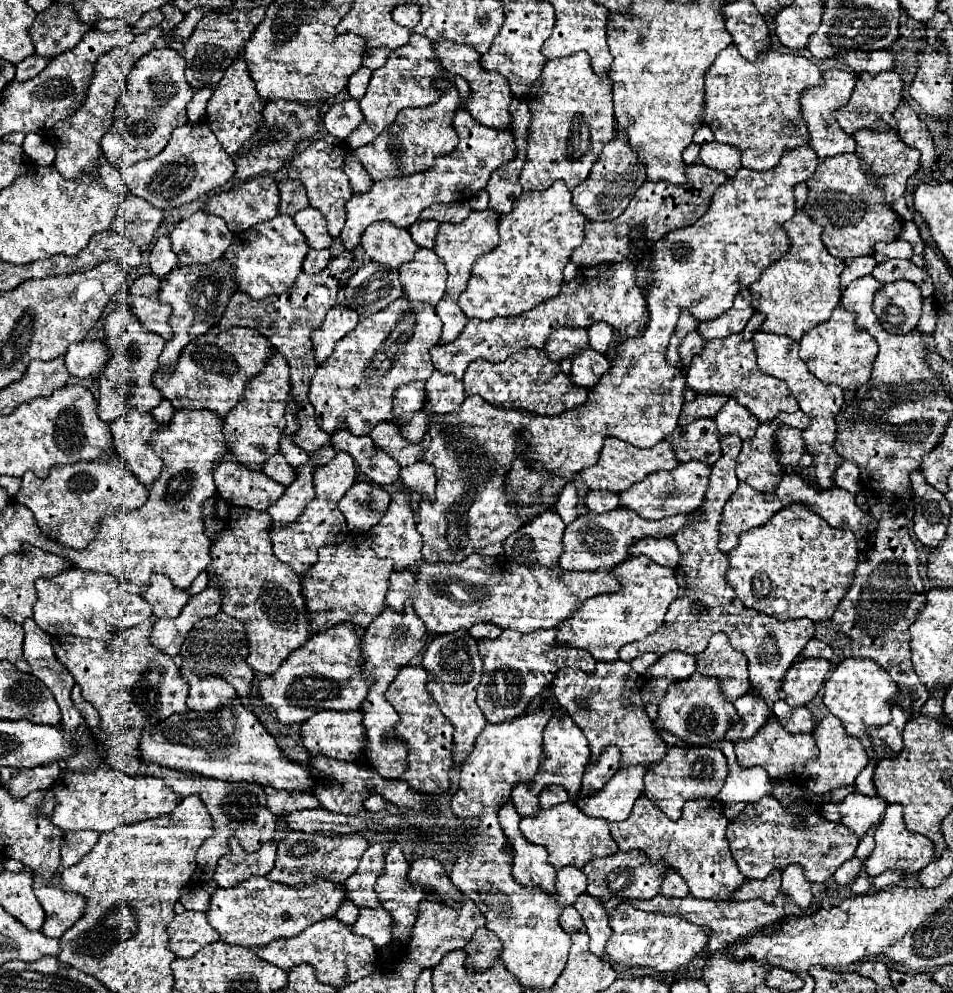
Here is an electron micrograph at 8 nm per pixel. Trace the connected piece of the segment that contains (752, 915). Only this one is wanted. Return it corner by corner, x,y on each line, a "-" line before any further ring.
655,895
653,899
647,899
647,901
631,901
635,907
643,909
643,911
651,911
651,913
661,913
661,915
677,915
677,917
683,917
695,925
705,925
713,931
711,935
711,949
709,953
715,953
719,949
725,949
727,945
735,943
737,939
753,933
753,931
759,931
763,927
769,927
773,925
777,919
785,917
785,915
807,915
807,913
801,913
799,907
793,903
793,901
787,901
787,897
775,897
773,903
765,903
765,901
759,901
759,899
751,899
751,901
735,901
735,899
729,899
729,901
713,901
713,899
695,899
691,895
687,897
663,897
663,895

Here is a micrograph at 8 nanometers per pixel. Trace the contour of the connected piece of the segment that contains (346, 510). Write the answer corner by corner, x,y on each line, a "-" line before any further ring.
353,483
339,501
339,511
345,515
349,531
365,533
381,521
389,507
389,493
375,483

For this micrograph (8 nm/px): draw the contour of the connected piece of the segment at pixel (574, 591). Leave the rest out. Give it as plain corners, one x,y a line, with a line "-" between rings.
471,555
461,563
429,563
425,559
419,561
419,571
403,569
393,571
389,577
387,605
395,611
405,609
407,599
413,603
415,613
423,619
429,633
453,633
455,629
469,629
479,621
489,621
499,625
501,629
515,629
519,633
531,633
537,629
557,629
565,619
571,617
589,597
601,593
619,591
619,583
615,581
611,571
563,571
563,569
543,569
543,567
525,567
507,561
505,557
481,557

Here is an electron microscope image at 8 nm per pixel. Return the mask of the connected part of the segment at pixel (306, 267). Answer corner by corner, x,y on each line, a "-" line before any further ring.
311,249
307,253
305,261
303,261
303,271
307,271
307,273
319,273
319,271
323,271
327,267
329,259
331,259
329,249
321,249
321,251
313,251

